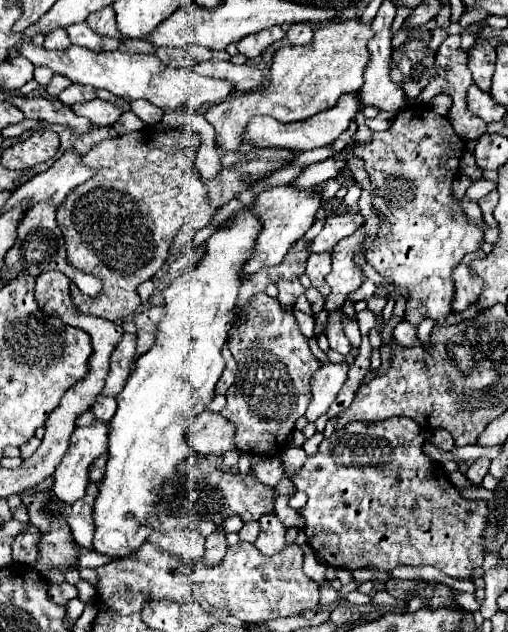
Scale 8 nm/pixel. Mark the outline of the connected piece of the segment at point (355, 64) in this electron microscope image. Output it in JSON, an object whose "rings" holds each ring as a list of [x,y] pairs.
{"rings":[[[353,18],[317,28],[311,44],[283,46],[277,50],[267,86],[227,98],[221,104],[213,104],[205,112],[207,122],[213,124],[217,132],[217,144],[227,150],[235,150],[243,144],[245,126],[253,116],[271,116],[279,122],[297,122],[333,108],[343,94],[359,92],[363,86],[363,70],[369,58],[367,42],[371,36],[371,26],[363,24],[359,18]]]}

